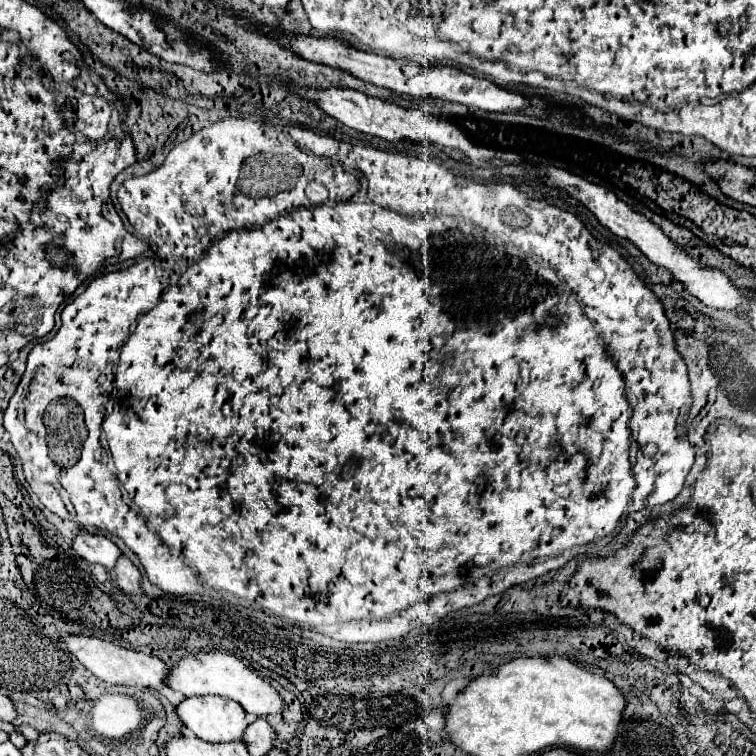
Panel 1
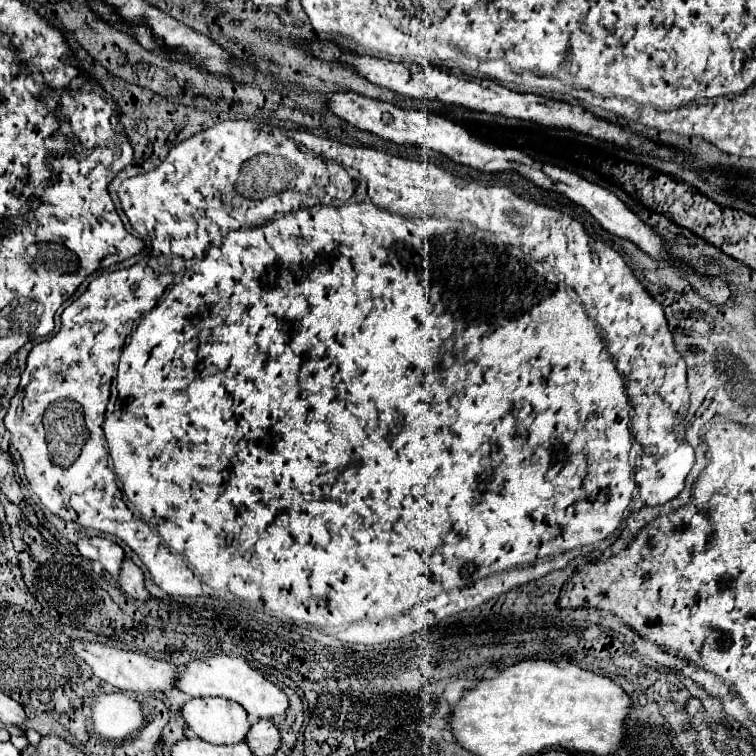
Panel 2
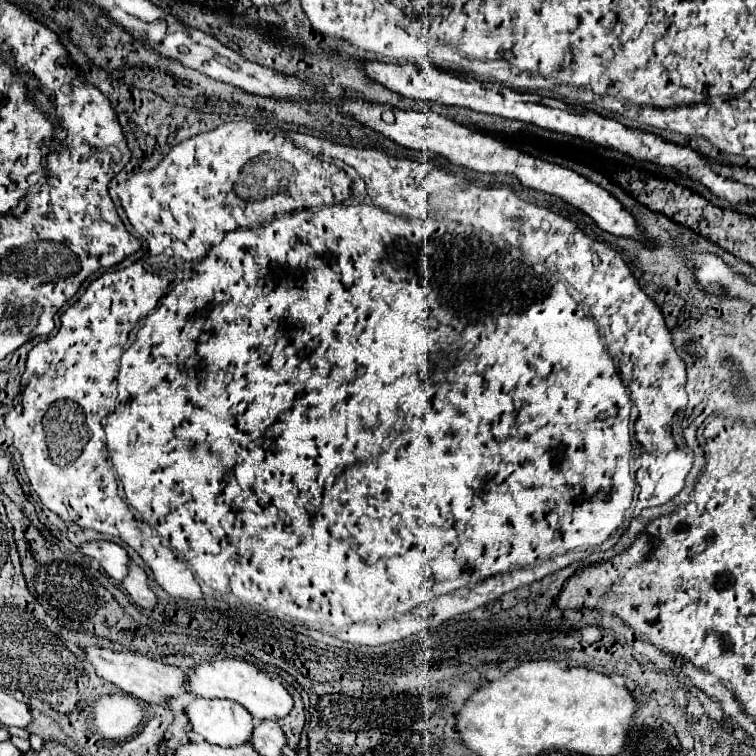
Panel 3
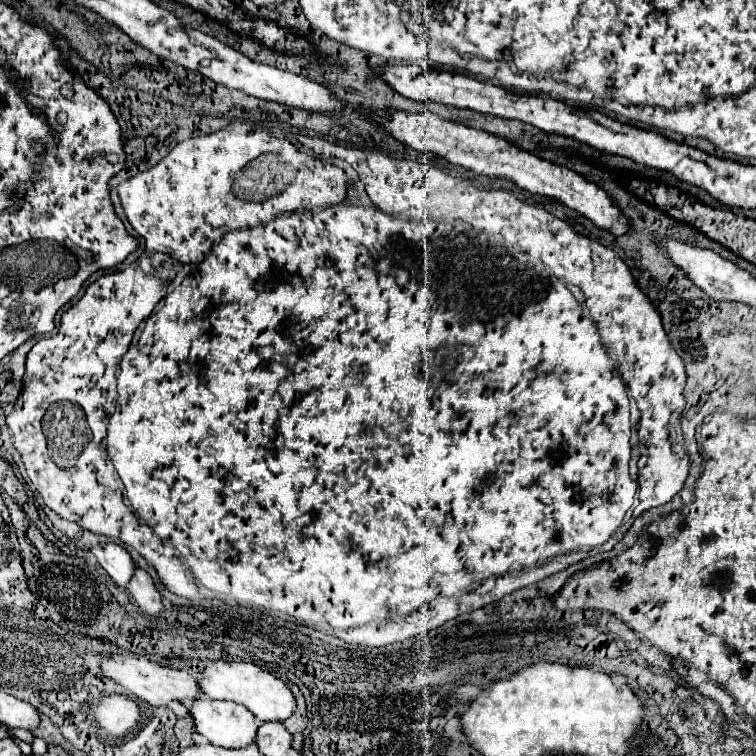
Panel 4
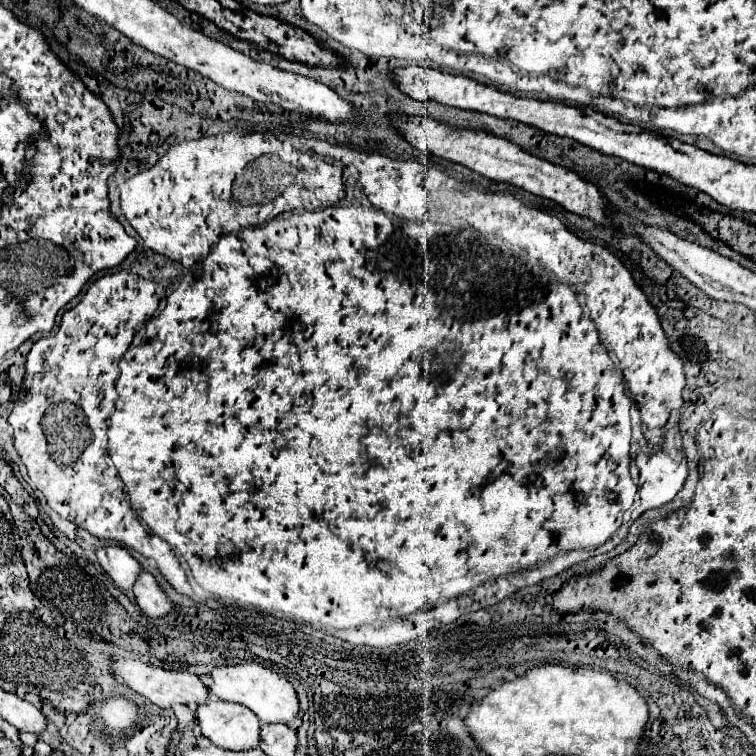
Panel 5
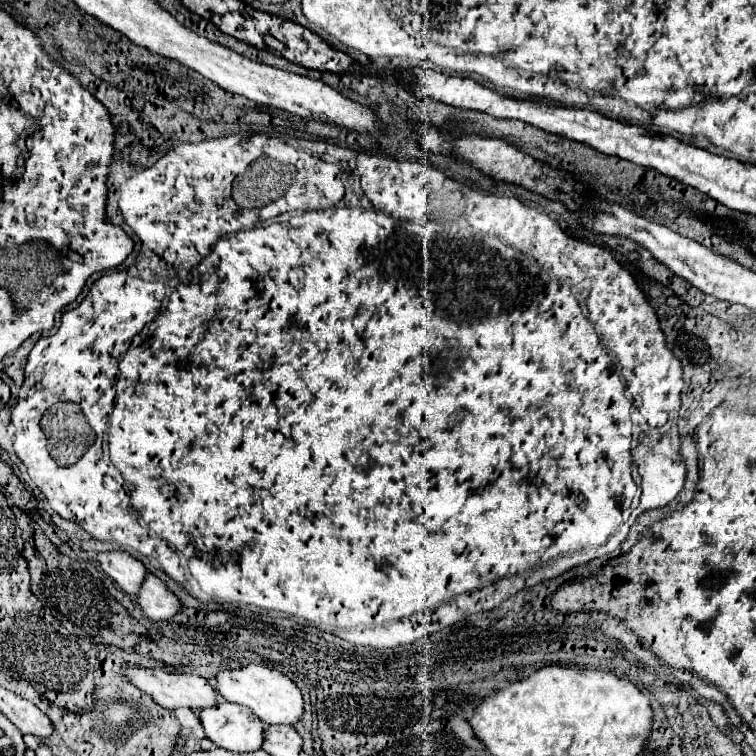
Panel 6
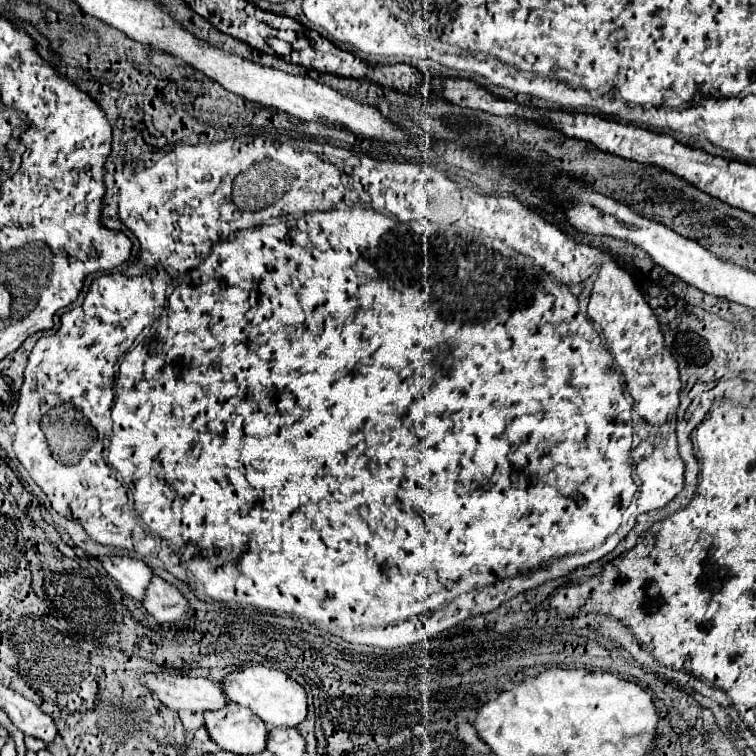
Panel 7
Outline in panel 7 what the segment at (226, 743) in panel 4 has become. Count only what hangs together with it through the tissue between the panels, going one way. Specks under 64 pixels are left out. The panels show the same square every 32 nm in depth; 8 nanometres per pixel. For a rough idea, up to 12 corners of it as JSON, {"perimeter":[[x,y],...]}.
{"perimeter":[[240,704],[206,712],[210,738],[234,754],[266,750],[268,726]]}

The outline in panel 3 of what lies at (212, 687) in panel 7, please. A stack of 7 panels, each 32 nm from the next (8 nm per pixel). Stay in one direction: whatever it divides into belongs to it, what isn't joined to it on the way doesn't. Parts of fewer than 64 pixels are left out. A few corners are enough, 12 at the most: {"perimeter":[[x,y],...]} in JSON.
{"perimeter":[[84,648],[98,676],[144,702],[190,694],[184,672],[142,654]]}

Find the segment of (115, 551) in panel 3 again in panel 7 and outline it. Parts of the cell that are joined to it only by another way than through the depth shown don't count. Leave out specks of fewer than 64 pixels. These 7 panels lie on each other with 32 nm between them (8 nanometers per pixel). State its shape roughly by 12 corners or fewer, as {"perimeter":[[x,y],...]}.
{"perimeter":[[102,556],[128,596],[140,602],[154,576],[142,560]]}

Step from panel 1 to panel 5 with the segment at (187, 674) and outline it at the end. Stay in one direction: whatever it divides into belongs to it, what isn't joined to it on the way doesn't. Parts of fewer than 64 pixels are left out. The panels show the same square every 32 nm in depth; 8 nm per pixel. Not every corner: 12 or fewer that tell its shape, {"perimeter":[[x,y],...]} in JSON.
{"perimeter":[[260,664],[200,676],[212,696],[250,708],[262,724],[288,724],[300,698]]}

